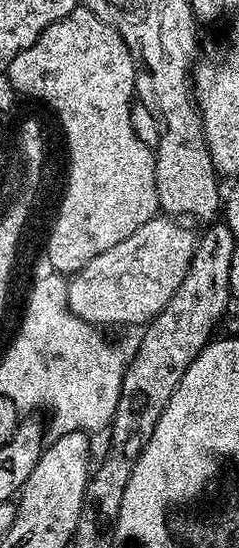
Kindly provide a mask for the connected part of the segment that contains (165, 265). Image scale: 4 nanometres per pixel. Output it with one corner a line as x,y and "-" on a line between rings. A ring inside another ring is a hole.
154,217
147,221
147,225
139,225
127,241
119,241
119,245
111,245
99,257
95,257
82,271
76,272
68,280
69,308
83,321
94,325
101,323
141,323
148,324
162,309
175,297
175,289
183,285
183,277
187,277
193,255
197,252
198,236
193,236
189,227
184,227
184,222
173,217

